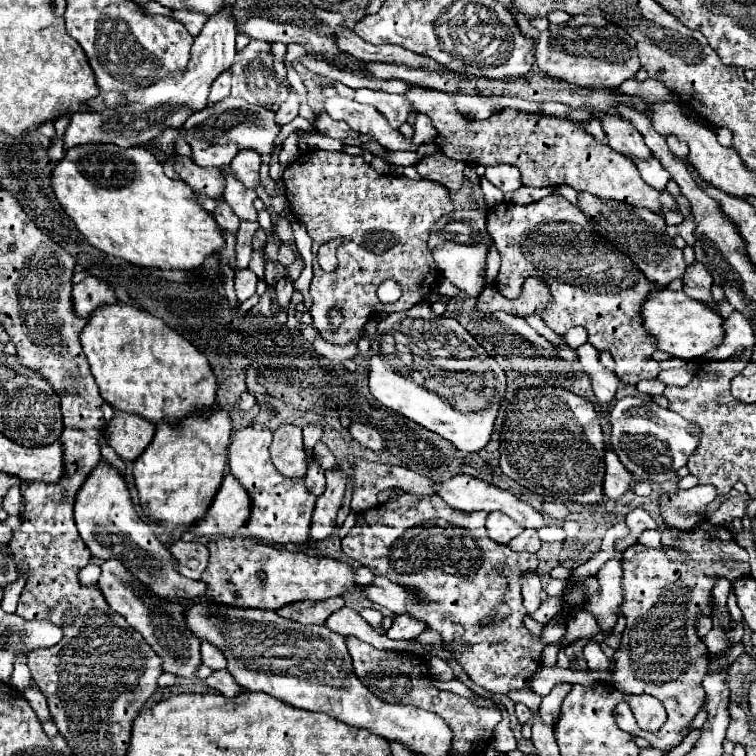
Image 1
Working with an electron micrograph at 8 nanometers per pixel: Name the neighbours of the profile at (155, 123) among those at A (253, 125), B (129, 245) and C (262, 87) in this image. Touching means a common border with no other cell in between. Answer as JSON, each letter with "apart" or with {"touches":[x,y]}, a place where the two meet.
{"A":{"touches":[195,112]},"B":{"touches":[105,143]},"C":{"touches":[232,61]}}

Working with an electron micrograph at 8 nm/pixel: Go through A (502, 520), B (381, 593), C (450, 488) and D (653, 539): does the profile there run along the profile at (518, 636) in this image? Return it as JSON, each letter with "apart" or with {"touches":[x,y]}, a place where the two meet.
{"A":{"touches":[489,536]},"B":{"touches":[403,587]},"C":{"touches":[469,512]},"D":"apart"}

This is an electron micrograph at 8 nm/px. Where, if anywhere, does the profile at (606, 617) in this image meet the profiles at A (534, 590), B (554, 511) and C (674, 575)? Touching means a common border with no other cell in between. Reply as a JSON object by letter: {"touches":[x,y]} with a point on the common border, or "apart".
{"A":"apart","B":"apart","C":{"touches":[621,585]}}

